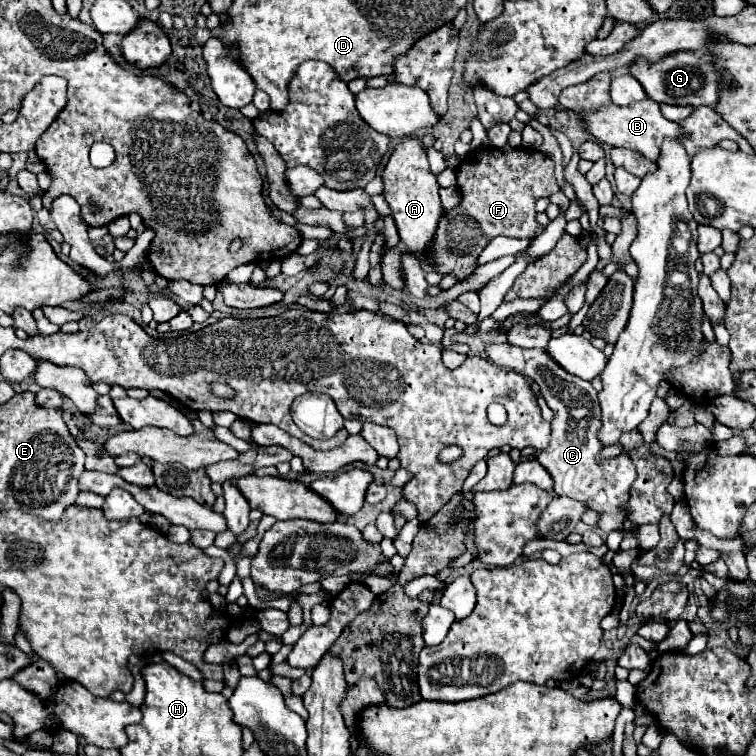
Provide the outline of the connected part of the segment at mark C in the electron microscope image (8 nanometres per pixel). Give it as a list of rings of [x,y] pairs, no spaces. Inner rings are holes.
[[[509,342],[487,344],[485,356],[493,364],[515,370],[515,372],[523,374],[525,378],[537,382],[541,388],[541,396],[545,398],[547,406],[555,412],[555,418],[551,420],[551,428],[553,428],[551,444],[537,456],[537,462],[553,478],[555,494],[585,502],[591,510],[595,510],[601,516],[599,528],[603,532],[607,532],[607,534],[613,530],[623,532],[625,530],[623,520],[627,516],[623,506],[629,500],[629,486],[637,478],[635,466],[629,458],[629,450],[643,444],[641,434],[637,430],[625,432],[619,440],[623,444],[623,454],[617,458],[605,460],[605,462],[597,462],[595,456],[603,448],[597,438],[597,430],[601,426],[601,406],[597,400],[597,390],[591,386],[591,382],[585,382],[585,380],[565,372],[557,362],[553,362],[547,356],[547,352],[543,348],[541,350],[525,350],[525,348],[509,344]]]

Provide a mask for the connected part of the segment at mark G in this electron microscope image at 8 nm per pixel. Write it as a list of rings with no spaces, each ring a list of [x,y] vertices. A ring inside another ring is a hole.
[[[679,50],[677,54],[669,54],[669,58],[661,58],[661,62],[645,62],[639,58],[629,66],[629,74],[639,80],[645,94],[659,104],[677,104],[677,106],[715,106],[719,94],[719,72],[713,66],[713,56],[707,52]]]

